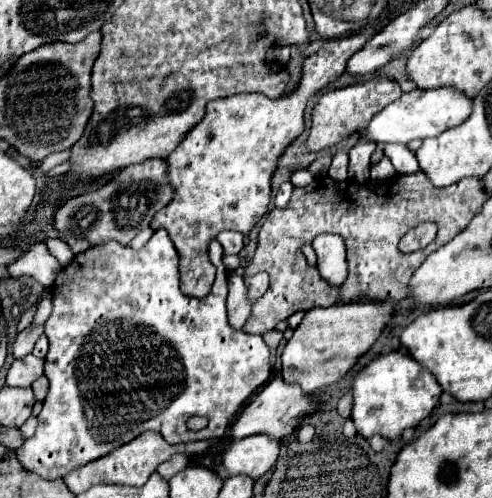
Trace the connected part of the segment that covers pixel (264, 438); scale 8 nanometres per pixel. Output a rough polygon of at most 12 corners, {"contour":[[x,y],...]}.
{"contour":[[252,435],[222,455],[228,477],[258,479],[274,467],[276,439]]}

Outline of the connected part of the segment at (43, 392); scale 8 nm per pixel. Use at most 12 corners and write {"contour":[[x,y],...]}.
{"contour":[[42,375],[33,384],[32,390],[38,401],[48,393],[48,379]]}

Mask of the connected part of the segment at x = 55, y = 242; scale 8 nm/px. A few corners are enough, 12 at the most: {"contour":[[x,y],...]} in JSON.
{"contour":[[44,239],[44,245],[60,261],[74,257],[62,239]]}

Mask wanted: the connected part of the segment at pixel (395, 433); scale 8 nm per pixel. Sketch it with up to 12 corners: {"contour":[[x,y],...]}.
{"contour":[[410,355],[372,359],[352,379],[366,439],[398,439],[442,389]]}

